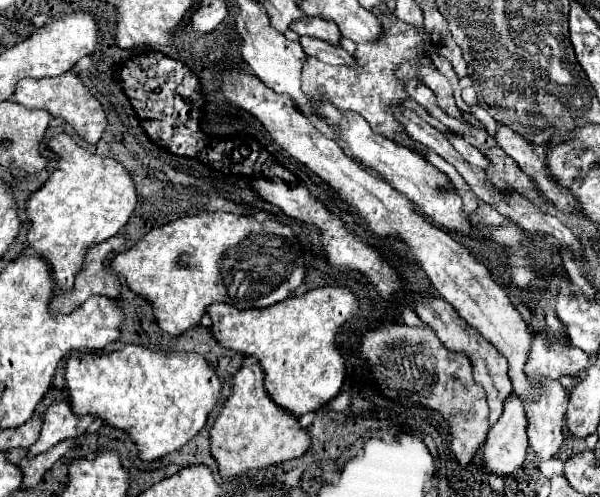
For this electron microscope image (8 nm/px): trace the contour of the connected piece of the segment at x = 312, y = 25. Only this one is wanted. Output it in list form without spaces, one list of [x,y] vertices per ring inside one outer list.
[[[303,17],[303,19],[295,21],[291,25],[291,29],[299,35],[317,37],[317,39],[329,41],[333,45],[339,45],[339,39],[341,39],[341,33],[339,33],[337,25],[333,25],[333,21],[325,21],[325,19],[317,19],[317,17]]]

